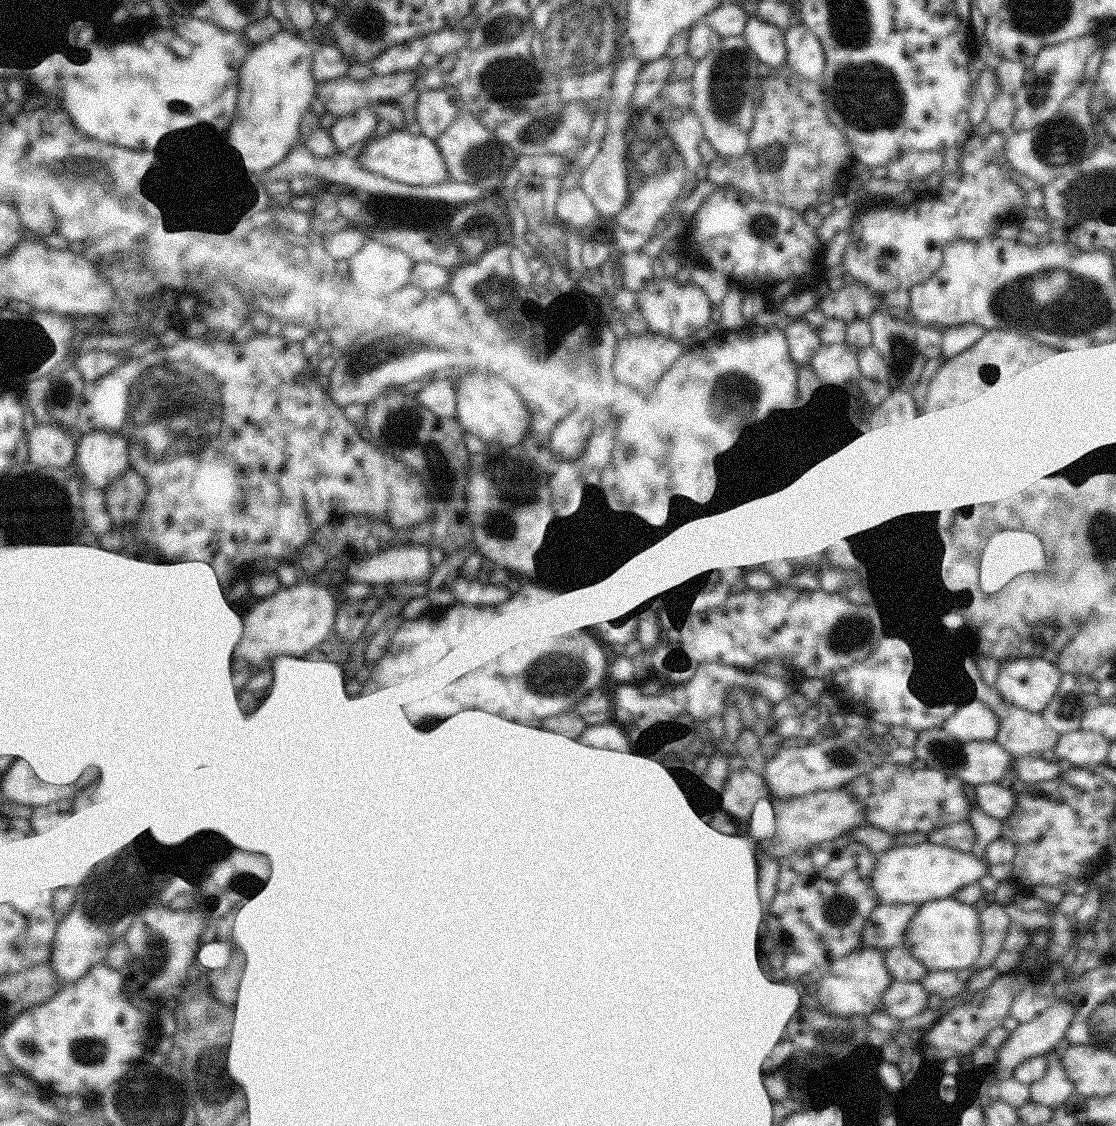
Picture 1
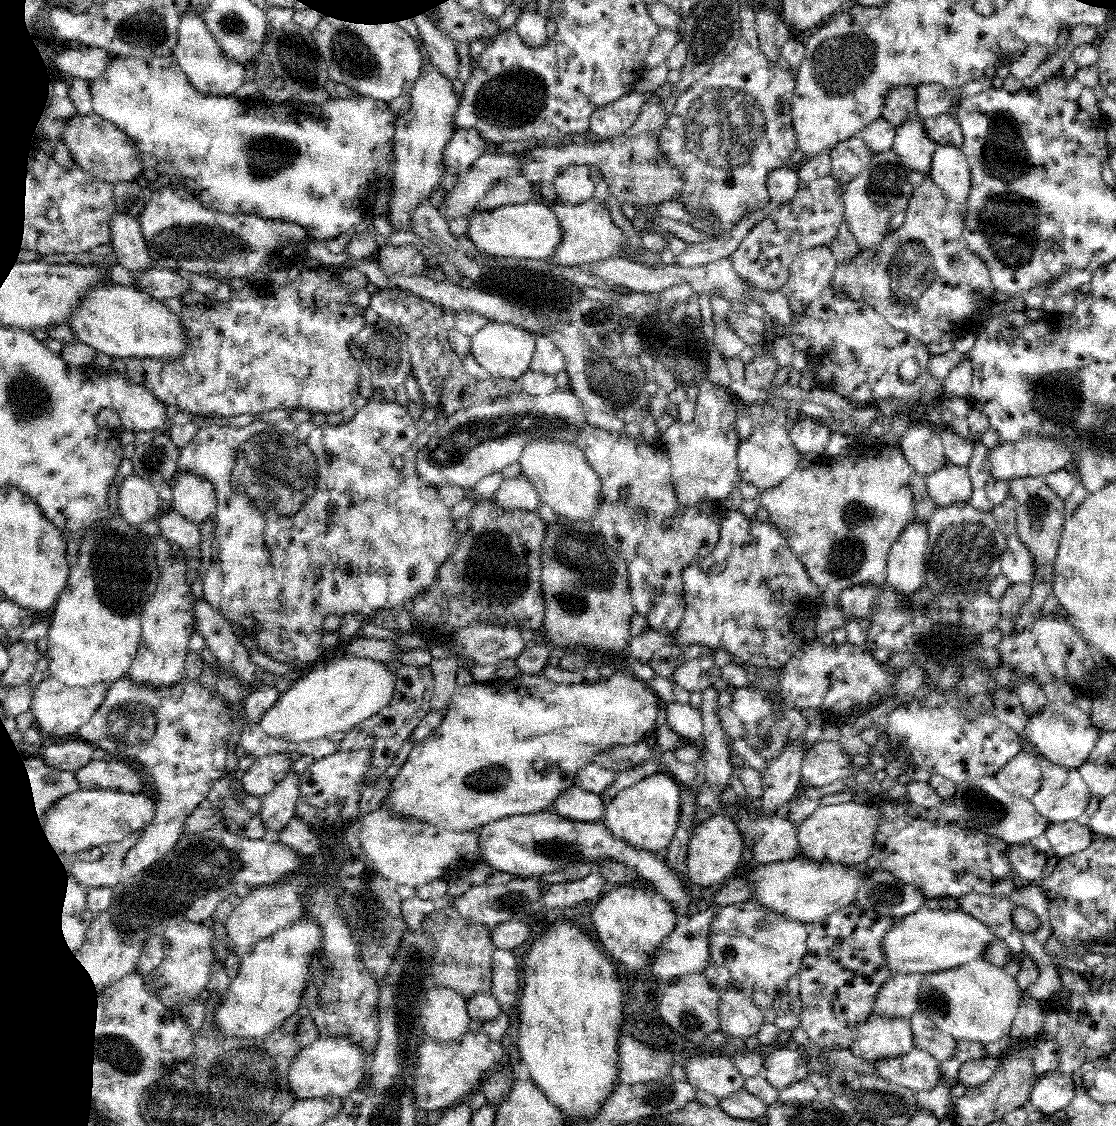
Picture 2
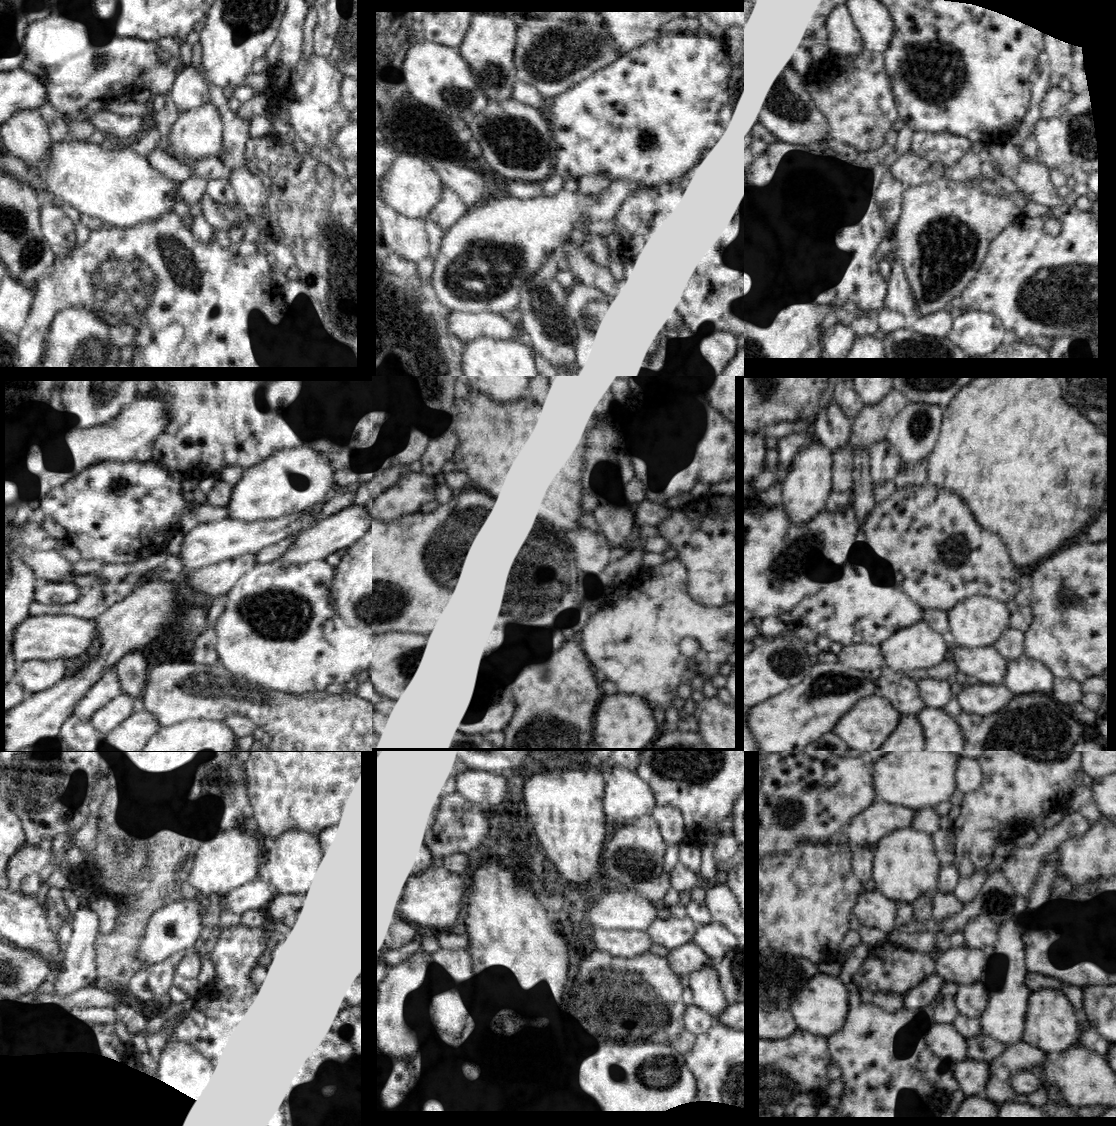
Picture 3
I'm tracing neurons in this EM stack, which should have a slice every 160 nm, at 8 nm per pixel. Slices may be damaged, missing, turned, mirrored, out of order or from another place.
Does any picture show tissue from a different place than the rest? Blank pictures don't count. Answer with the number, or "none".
none

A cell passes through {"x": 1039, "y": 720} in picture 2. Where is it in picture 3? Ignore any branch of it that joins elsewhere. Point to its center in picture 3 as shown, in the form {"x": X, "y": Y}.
{"x": 978, "y": 622}

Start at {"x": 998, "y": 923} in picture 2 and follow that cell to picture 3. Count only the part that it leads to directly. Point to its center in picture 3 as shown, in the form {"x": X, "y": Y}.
{"x": 907, "y": 742}

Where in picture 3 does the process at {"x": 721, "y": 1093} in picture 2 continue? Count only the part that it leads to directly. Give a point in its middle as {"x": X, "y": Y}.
{"x": 673, "y": 934}

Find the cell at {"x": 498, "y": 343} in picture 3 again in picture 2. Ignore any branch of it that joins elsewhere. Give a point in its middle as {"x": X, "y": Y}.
{"x": 564, "y": 479}

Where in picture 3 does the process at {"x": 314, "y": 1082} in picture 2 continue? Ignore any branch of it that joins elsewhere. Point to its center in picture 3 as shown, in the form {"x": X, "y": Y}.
{"x": 223, "y": 863}

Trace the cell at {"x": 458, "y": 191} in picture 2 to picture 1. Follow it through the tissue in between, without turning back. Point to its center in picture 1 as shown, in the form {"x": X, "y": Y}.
{"x": 342, "y": 98}

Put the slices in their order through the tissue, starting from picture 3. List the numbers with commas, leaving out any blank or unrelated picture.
3, 1, 2

